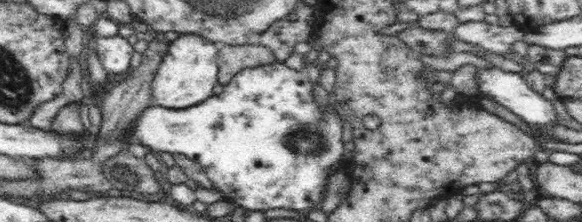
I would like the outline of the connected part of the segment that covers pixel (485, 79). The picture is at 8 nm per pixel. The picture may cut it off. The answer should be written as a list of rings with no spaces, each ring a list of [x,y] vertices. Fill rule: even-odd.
[[[498,69],[484,71],[478,77],[478,85],[486,95],[505,108],[513,111],[518,118],[534,126],[560,126],[558,111],[550,99],[534,92],[524,78],[516,73],[504,73]]]

